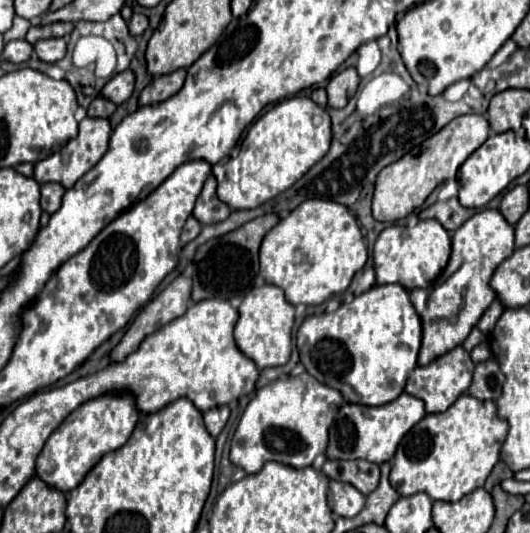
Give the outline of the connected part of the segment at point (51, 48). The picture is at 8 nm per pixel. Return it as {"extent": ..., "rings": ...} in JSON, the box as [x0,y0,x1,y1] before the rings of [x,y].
{"extent":[35,38,65,62],"rings":[[[49,38],[49,40],[41,40],[37,42],[35,46],[35,52],[37,56],[43,60],[43,62],[59,62],[63,56],[65,56],[65,40],[63,38]]]}

